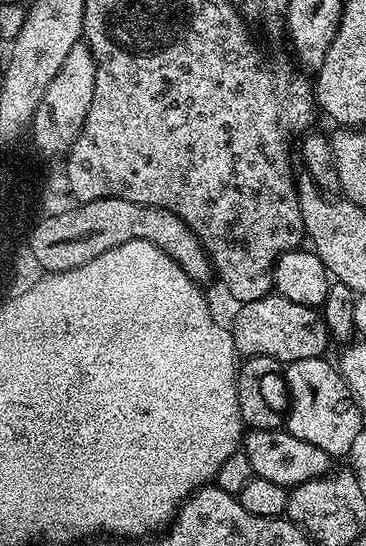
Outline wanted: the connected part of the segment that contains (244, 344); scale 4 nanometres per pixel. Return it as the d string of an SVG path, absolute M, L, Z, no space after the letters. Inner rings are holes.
M271 293L260 301L248 301L237 308L234 315L234 349L239 356L272 357L280 365L289 365L305 359L321 359L327 354L326 343L331 342L329 331L321 314L308 305L296 305L288 297Z

